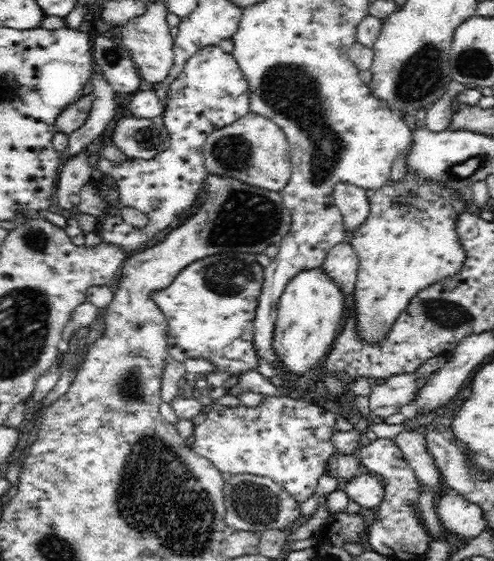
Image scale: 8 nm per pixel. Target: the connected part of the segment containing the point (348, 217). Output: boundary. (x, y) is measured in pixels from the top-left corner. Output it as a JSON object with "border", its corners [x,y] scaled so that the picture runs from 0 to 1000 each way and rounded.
{"border":[[[688,324],[674,339],[674,360],[694,385],[698,408],[715,414],[743,394],[751,358],[741,339],[727,332]]]}

